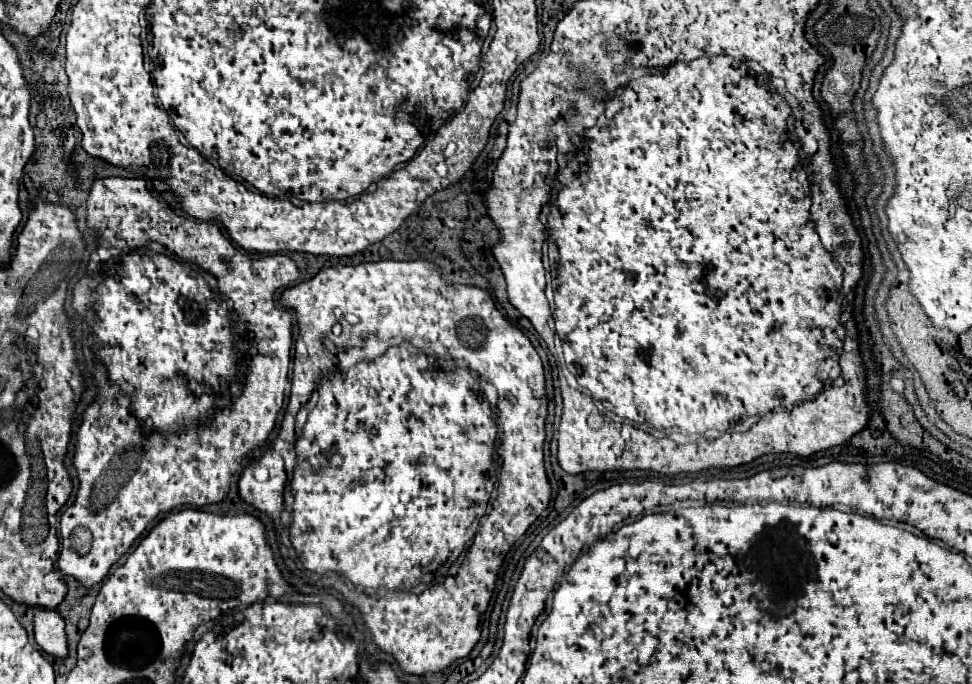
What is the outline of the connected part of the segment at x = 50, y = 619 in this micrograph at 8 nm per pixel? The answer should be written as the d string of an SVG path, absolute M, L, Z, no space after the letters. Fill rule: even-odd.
M38 608L34 612L34 638L36 644L54 656L64 658L68 654L66 634L64 634L64 618L58 610Z

